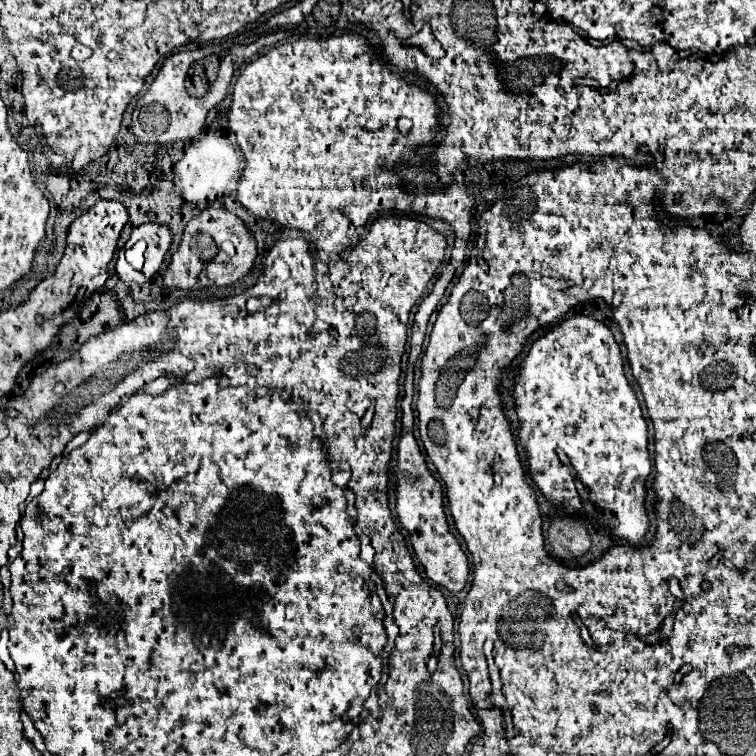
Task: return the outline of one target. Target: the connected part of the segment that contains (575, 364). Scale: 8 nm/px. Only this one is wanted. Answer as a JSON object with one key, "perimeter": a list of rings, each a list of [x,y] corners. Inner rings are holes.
{"perimeter":[[[572,316],[540,336],[514,372],[516,382],[512,396],[516,400],[516,414],[520,420],[518,440],[526,452],[530,476],[544,498],[568,514],[592,514],[592,510],[604,508],[616,518],[612,534],[628,540],[630,544],[640,544],[650,528],[646,510],[646,480],[652,470],[648,454],[648,428],[636,392],[624,376],[624,360],[612,330],[590,316]],[[556,448],[568,456],[572,468],[562,464]],[[576,476],[590,488],[588,498],[580,496]]]}

